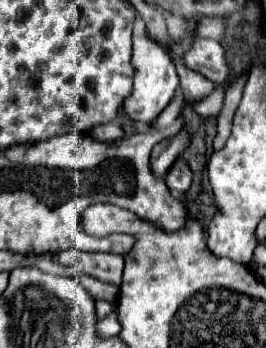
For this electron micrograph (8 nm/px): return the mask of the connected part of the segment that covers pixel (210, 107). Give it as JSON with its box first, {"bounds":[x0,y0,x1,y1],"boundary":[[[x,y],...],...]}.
{"bounds":[193,89,223,117],"boundary":[[[215,89],[207,99],[195,103],[193,109],[195,109],[201,117],[211,117],[211,115],[219,115],[221,105],[223,105],[223,93]]]}

